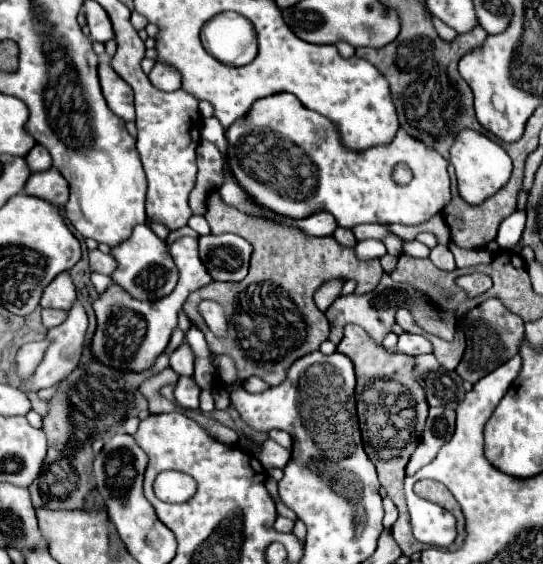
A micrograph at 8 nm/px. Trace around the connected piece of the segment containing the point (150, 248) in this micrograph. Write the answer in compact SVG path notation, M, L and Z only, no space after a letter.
M139 224L133 230L131 238L125 240L123 244L115 246L115 250L111 250L111 254L119 262L119 266L111 278L115 280L115 284L125 288L131 296L135 296L139 300L163 298L177 286L179 270L169 254L167 242L161 240L147 224Z

